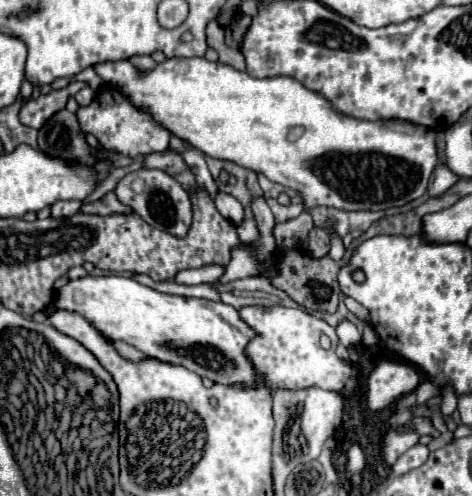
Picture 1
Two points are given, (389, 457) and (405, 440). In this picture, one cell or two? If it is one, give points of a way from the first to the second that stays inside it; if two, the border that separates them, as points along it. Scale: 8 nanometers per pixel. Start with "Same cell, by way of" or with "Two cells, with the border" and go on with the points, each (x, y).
Same cell, by way of (389, 450)

